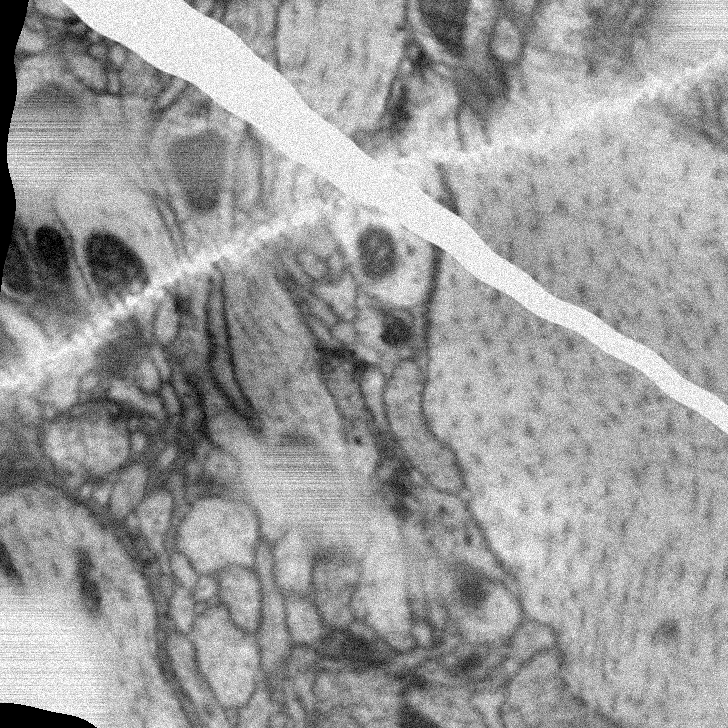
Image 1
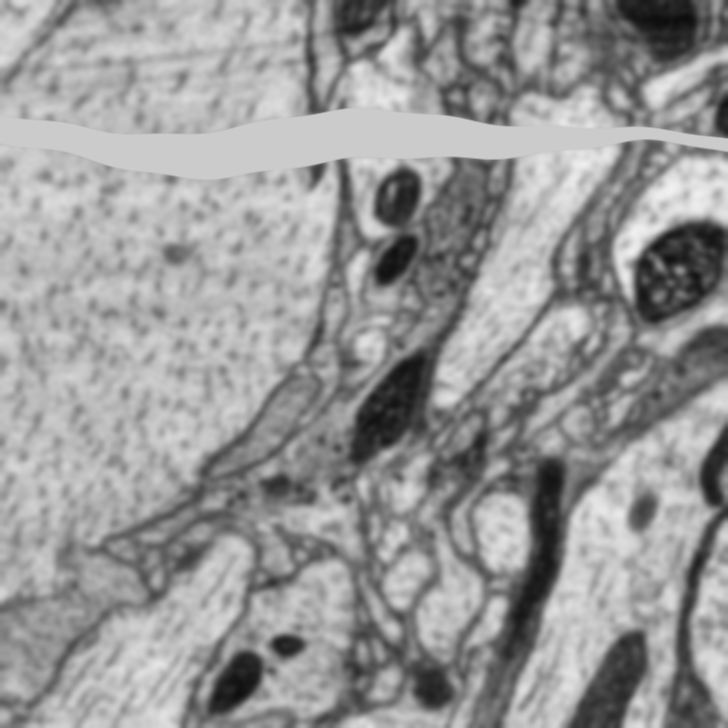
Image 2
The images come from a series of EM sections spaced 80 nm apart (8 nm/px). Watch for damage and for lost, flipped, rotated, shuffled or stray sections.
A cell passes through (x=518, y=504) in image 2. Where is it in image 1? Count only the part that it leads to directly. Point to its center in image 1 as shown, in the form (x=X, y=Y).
(x=213, y=535)

